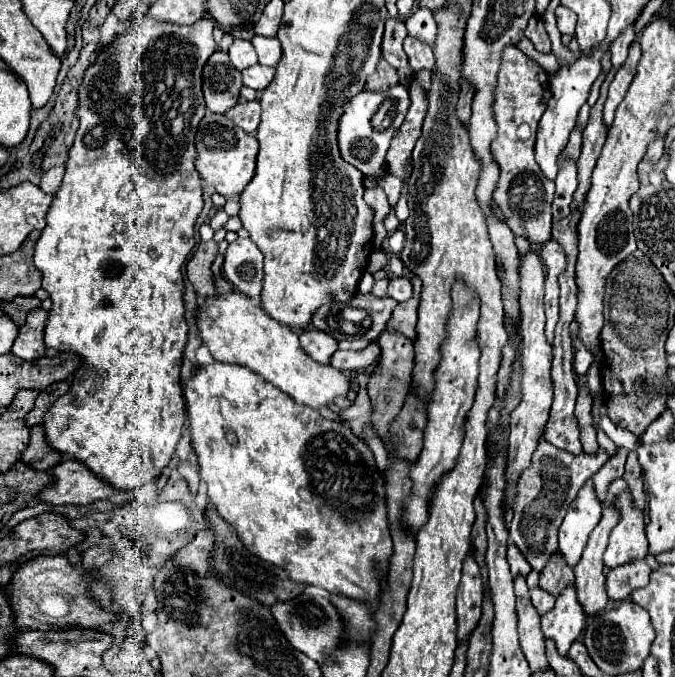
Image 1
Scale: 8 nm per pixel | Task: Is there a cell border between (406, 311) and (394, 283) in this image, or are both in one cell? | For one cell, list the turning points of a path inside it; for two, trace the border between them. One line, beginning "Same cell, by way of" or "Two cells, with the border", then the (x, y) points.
Two cells, with the border (398, 303), (409, 301), (412, 298), (413, 285), (411, 284), (410, 278)

